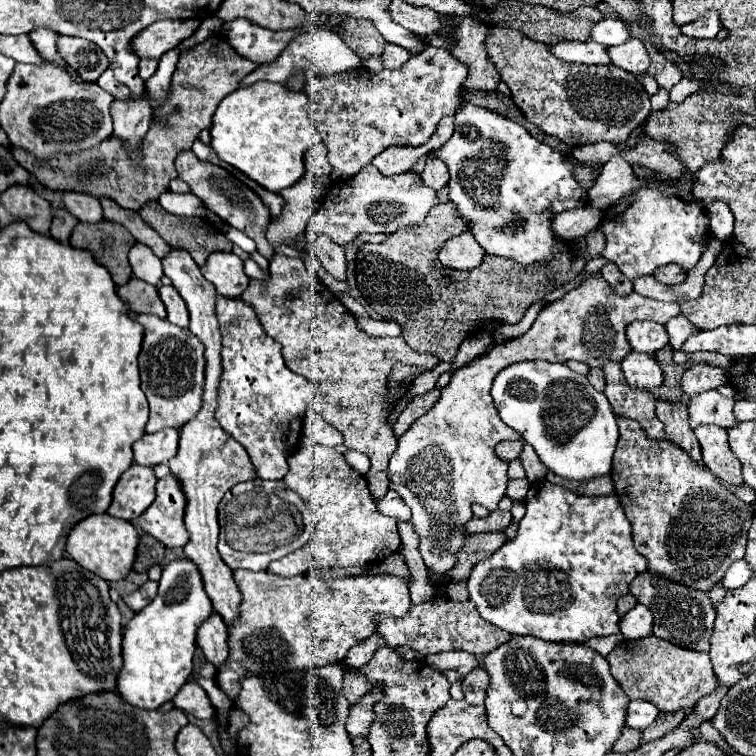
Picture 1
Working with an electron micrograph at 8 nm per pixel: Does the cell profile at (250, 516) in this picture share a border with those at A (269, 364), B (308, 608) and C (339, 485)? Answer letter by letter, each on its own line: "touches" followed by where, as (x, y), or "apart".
A: touches (269, 479)
B: touches (249, 569)
C: touches (304, 519)

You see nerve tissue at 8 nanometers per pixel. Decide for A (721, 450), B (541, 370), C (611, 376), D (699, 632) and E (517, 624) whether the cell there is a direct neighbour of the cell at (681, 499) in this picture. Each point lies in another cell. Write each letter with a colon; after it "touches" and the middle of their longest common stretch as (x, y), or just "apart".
A: touches (713, 473)
B: touches (615, 445)
C: touches (640, 427)
D: touches (675, 582)
E: touches (631, 531)

